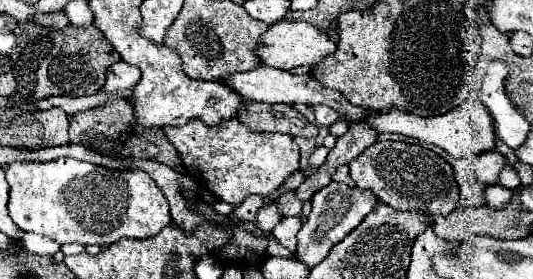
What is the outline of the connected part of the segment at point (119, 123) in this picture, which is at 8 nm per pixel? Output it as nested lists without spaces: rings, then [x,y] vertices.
[[[112,99],[102,107],[94,107],[88,111],[80,111],[70,119],[70,143],[84,145],[102,155],[118,155],[118,157],[146,157],[158,163],[172,167],[178,173],[184,173],[182,159],[174,145],[164,137],[164,131],[158,127],[142,127],[134,119],[134,107],[128,99]]]

